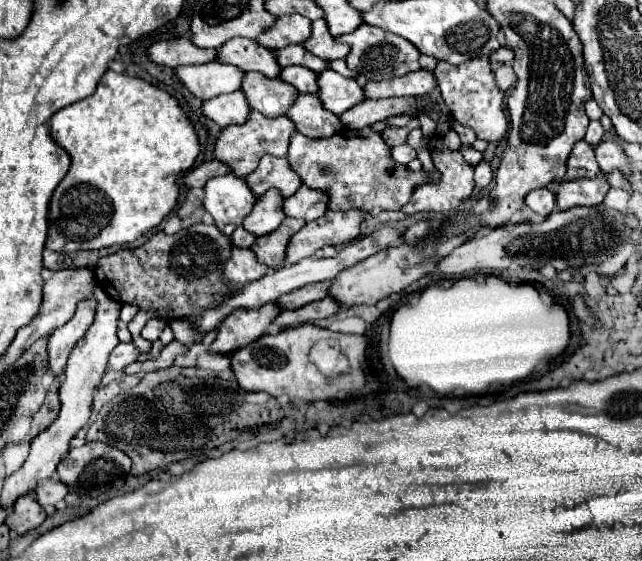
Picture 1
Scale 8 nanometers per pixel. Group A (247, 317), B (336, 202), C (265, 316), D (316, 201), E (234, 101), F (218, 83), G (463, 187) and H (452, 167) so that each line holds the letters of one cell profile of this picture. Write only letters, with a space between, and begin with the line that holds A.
A C
B
D
E
F
G H

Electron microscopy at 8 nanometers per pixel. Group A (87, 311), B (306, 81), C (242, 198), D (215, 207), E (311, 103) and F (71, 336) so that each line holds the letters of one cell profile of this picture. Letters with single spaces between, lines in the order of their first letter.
A F
B
C D
E

